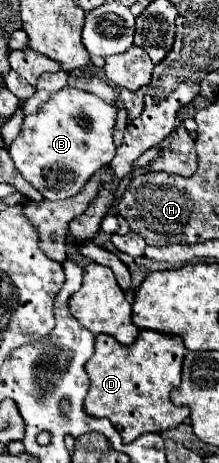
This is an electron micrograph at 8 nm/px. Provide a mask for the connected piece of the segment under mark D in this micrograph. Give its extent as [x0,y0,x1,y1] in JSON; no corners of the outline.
[85,330,187,442]

